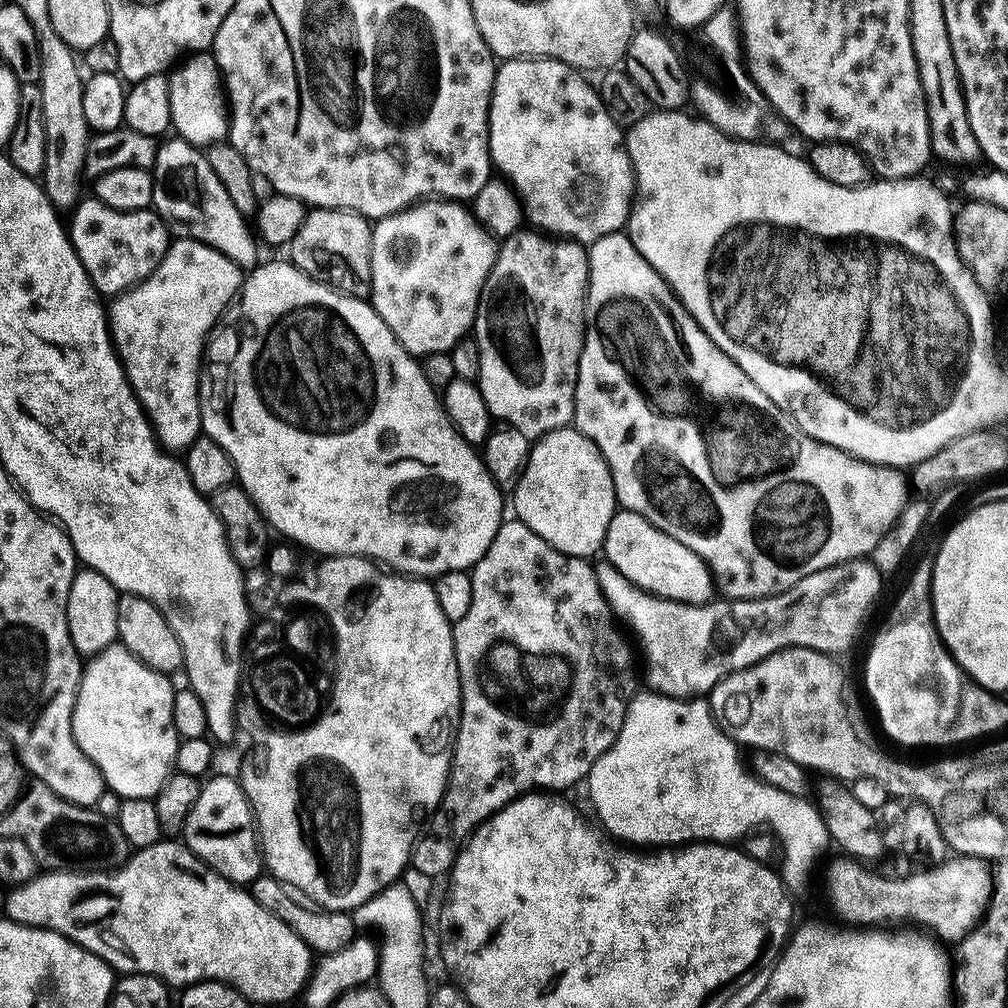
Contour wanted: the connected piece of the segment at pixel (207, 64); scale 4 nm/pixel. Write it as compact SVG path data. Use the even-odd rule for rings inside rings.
M193 53L187 60L169 75L172 125L181 139L196 147L206 148L209 144L221 143L227 137L229 117L226 92L213 53Z

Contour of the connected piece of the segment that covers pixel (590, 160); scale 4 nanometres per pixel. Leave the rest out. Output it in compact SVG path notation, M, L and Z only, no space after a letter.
M517 58L503 61L497 67L494 78L494 90L490 98L490 110L488 111L488 141L490 142L490 154L492 155L492 167L516 193L520 200L520 206L524 211L525 221L533 229L544 234L551 234L556 238L572 240L578 244L591 246L598 238L602 238L611 232L621 231L627 225L628 215L632 213L634 193L636 191L636 174L632 171L632 160L628 157L628 146L625 133L610 118L606 106L602 102L599 91L592 88L584 81L585 73L574 69L569 64L563 64L561 60L549 60L547 58Z

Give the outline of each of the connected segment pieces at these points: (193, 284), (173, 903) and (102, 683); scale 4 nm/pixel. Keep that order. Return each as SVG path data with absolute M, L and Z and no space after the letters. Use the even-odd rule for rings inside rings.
M176 238L158 266L140 284L120 293L107 305L108 327L116 355L134 394L152 424L157 440L168 450L187 450L200 435L200 369L206 341L242 287L242 269L226 254L191 238Z
M162 838L156 844L151 844L145 848L135 849L128 859L123 861L113 872L109 870L44 870L25 884L15 885L12 892L4 900L3 915L7 919L13 920L15 924L24 924L27 928L47 928L50 932L57 932L59 936L64 936L72 940L78 946L82 946L88 952L93 952L98 958L105 962L120 974L131 974L141 972L147 976L157 976L169 986L187 986L198 984L206 980L218 980L222 984L230 984L233 988L242 993L253 1005L256 1004L284 1004L287 1000L292 1000L301 995L304 985L308 983L309 975L314 967L314 953L311 948L290 930L274 914L262 910L258 902L254 902L251 891L243 887L231 884L226 878L222 878L215 870L208 867L199 856L195 856L189 848L185 848L183 843L172 838Z
M119 642L83 665L72 733L117 796L126 800L155 797L172 775L180 745L174 730L175 693L165 673L134 658Z

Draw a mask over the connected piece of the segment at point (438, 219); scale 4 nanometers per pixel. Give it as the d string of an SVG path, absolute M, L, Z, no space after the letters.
M430 198L403 212L383 216L372 224L370 303L411 356L451 353L452 347L473 331L482 286L494 266L497 251L497 241L460 202Z

